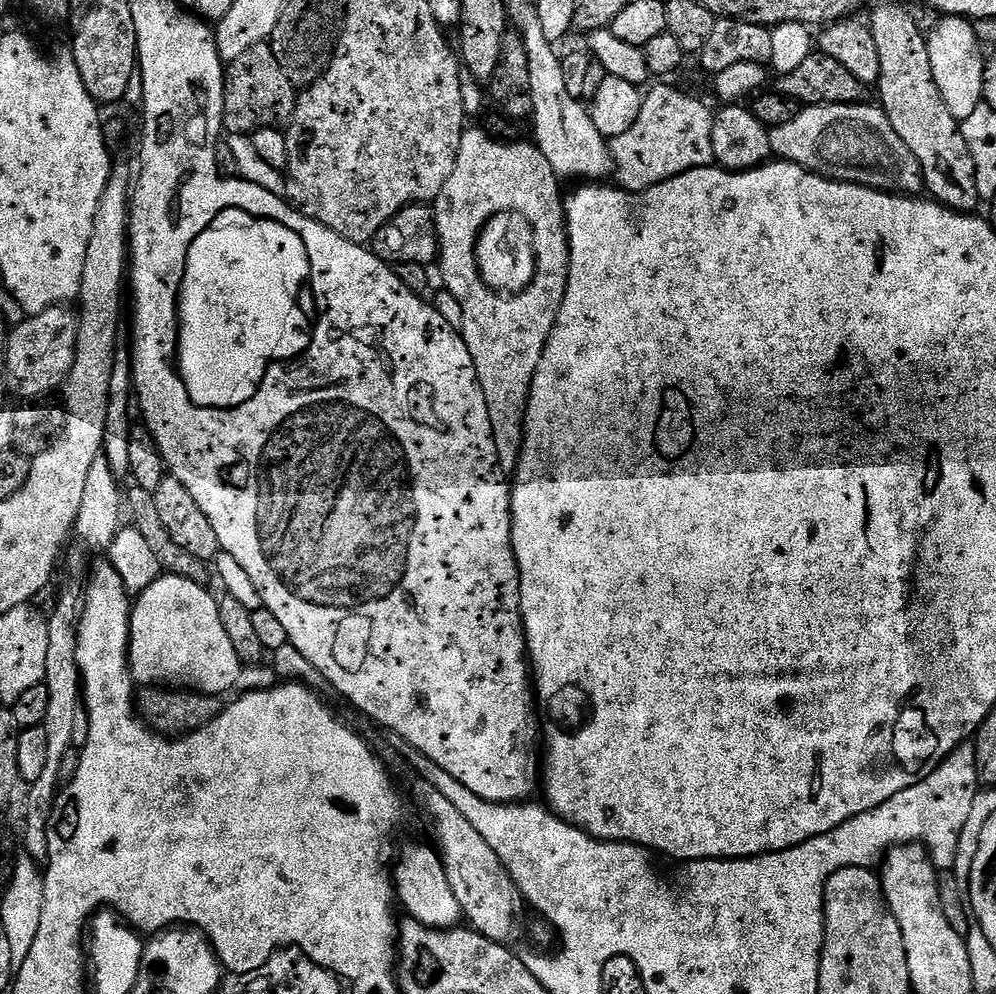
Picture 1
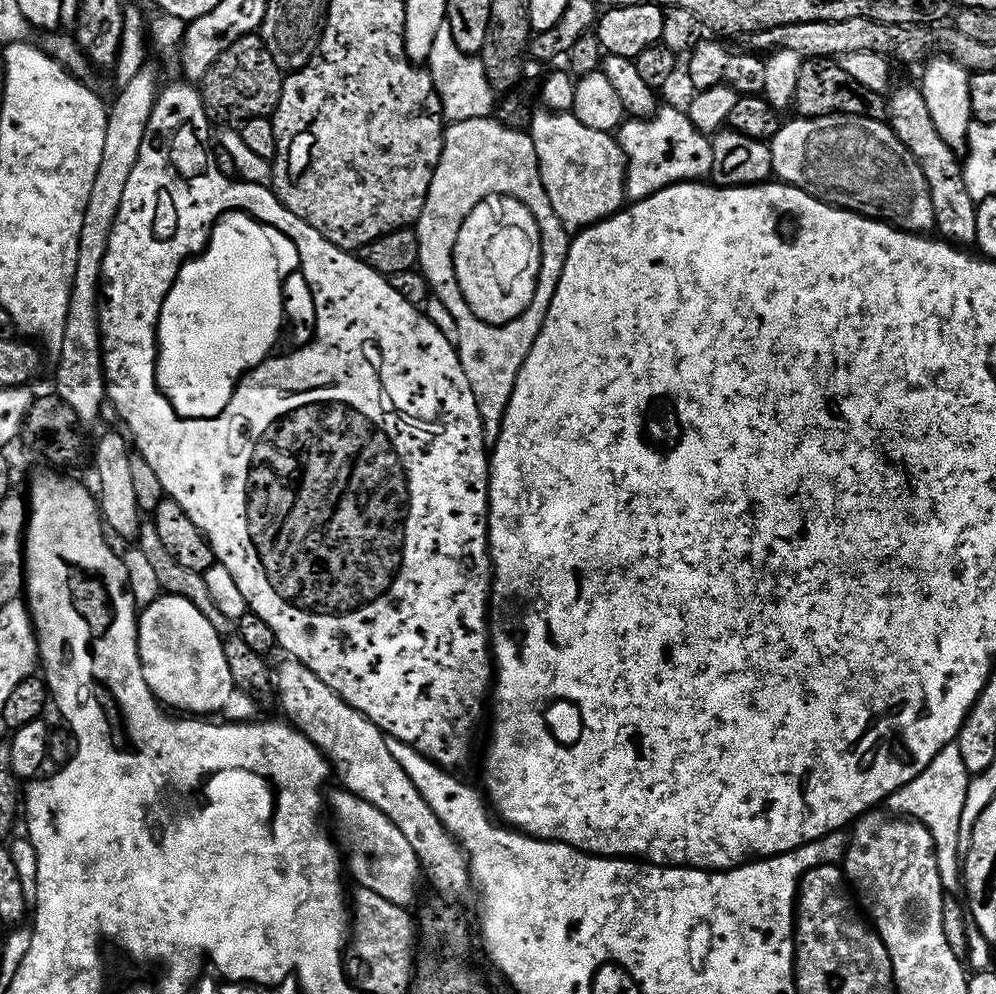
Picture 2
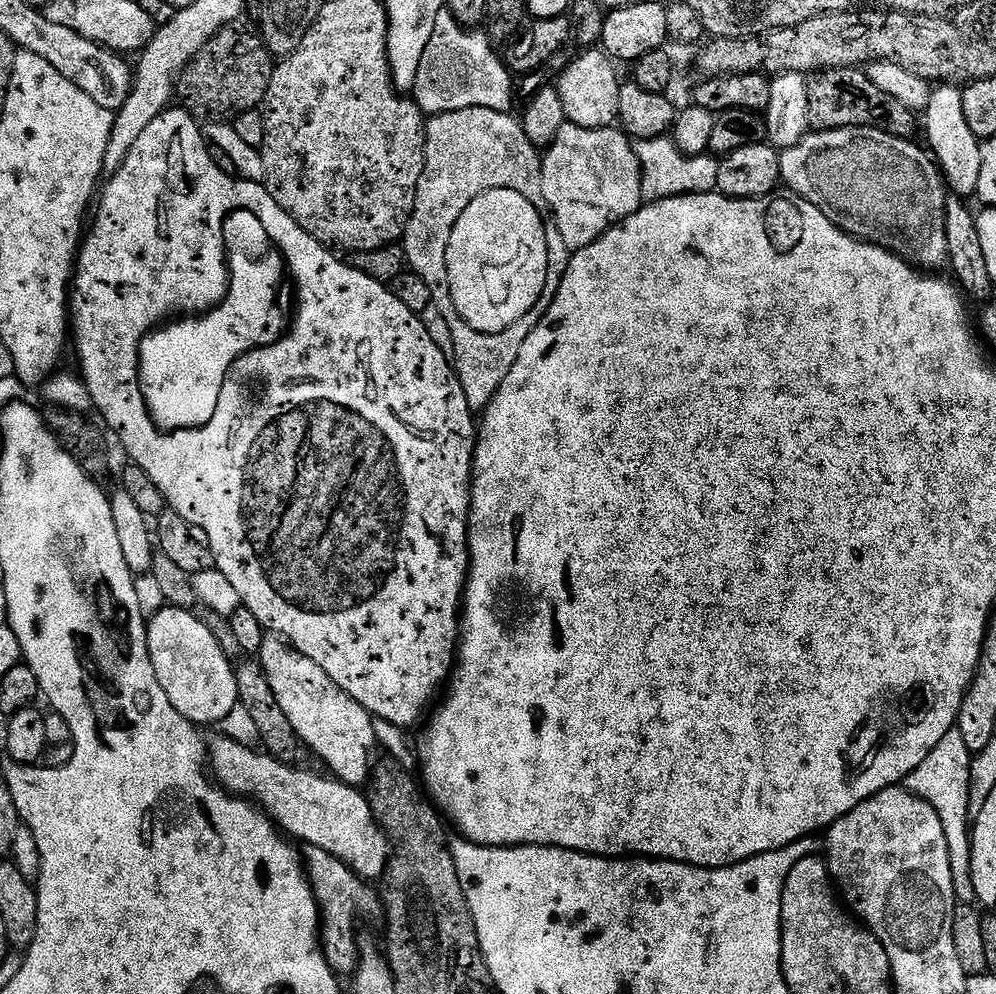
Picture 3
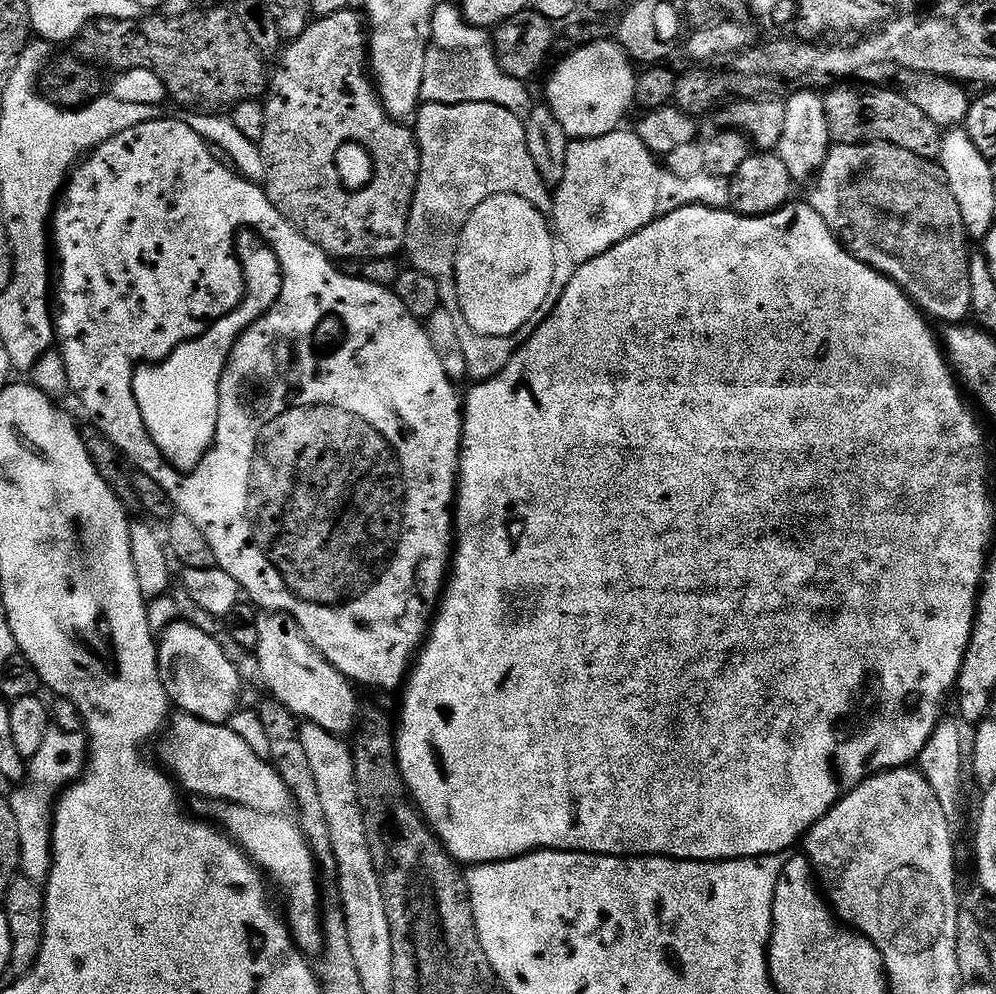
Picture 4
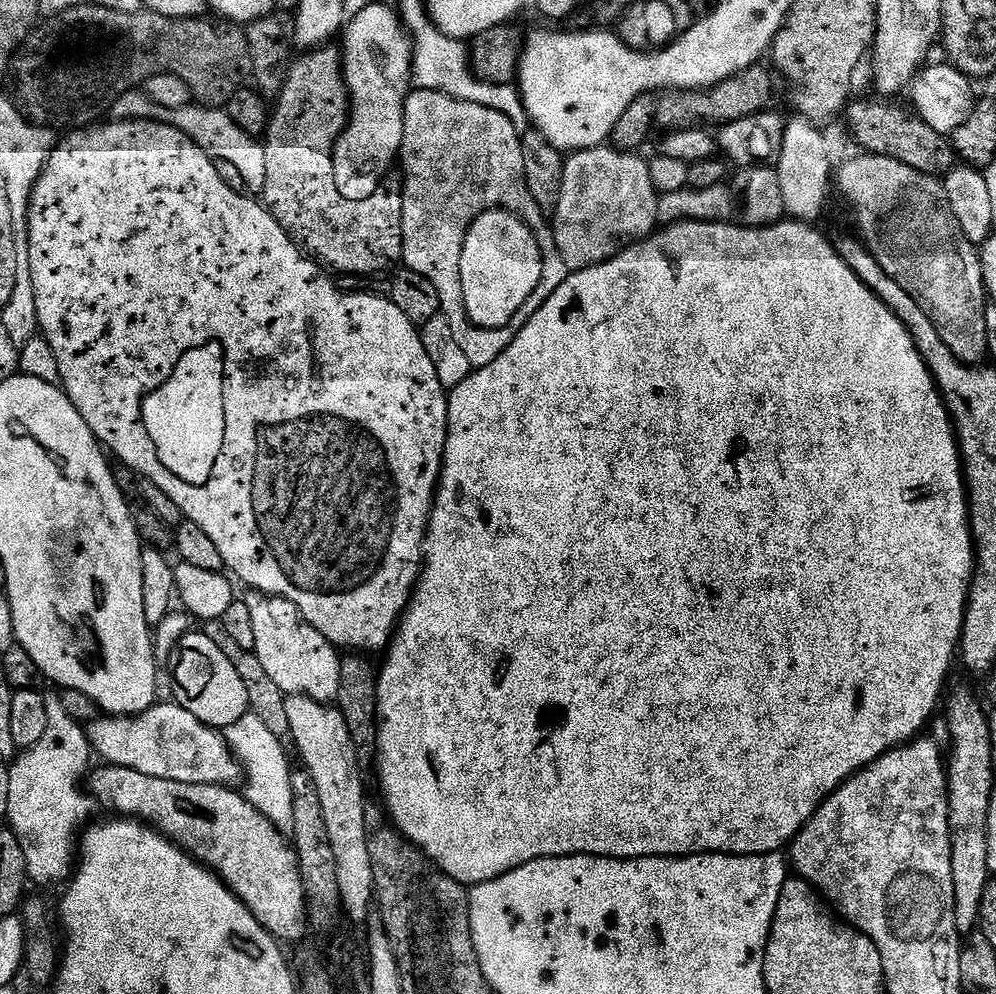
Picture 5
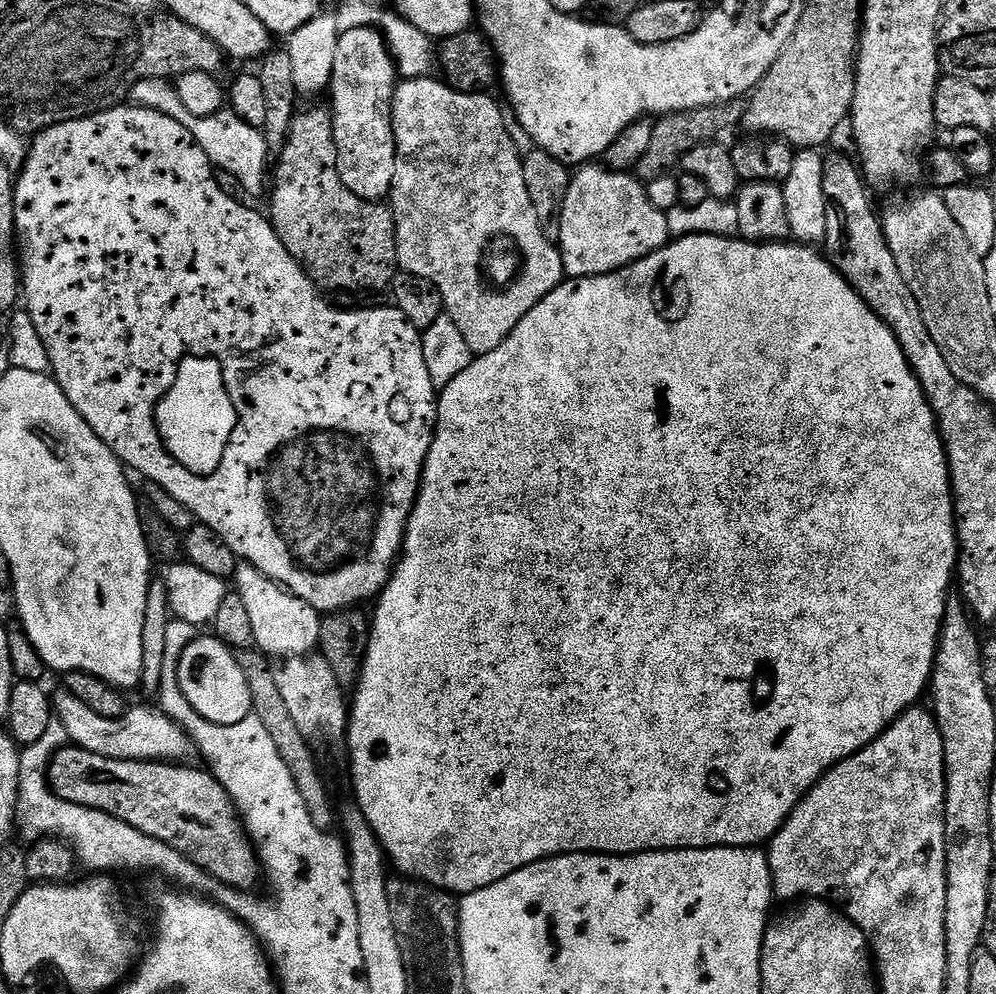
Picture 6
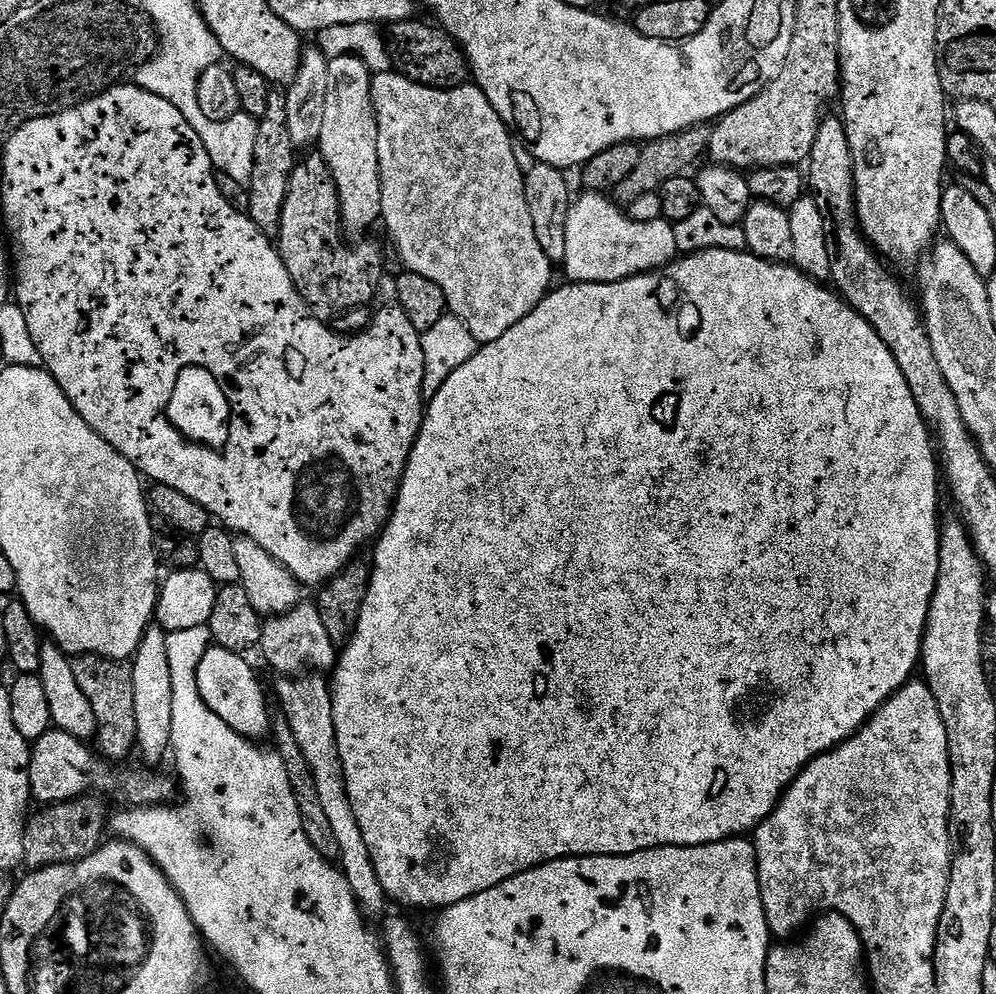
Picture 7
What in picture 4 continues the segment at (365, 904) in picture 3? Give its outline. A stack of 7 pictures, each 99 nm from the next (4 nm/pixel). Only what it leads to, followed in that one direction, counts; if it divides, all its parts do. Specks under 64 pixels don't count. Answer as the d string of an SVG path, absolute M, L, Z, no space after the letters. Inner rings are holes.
M200 798L195 803L197 817L227 832L229 838L252 859L252 863L264 873L274 888L276 883L276 888L284 899L283 911L286 913L286 923L292 940L296 943L296 949L305 958L312 958L312 955L315 957L324 946L321 917L318 915L322 904L322 880L318 875L315 854L311 852L311 846L308 845L297 821L292 818L284 820L288 818L283 815L262 814L246 806L228 804L225 800Z

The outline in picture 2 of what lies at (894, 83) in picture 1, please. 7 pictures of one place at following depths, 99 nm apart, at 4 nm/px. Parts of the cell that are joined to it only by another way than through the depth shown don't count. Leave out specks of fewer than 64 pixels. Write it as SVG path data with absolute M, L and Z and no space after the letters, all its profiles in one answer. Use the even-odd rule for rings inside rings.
M919 87L896 90L897 88L887 97L886 120L891 124L894 134L898 134L898 138L910 150L910 154L914 154L926 174L930 198L934 202L935 231L939 239L945 242L954 244L961 250L971 249L978 238L978 203L970 198L966 188L961 157L945 142L942 134L938 134L938 126L930 114L930 106L923 91Z

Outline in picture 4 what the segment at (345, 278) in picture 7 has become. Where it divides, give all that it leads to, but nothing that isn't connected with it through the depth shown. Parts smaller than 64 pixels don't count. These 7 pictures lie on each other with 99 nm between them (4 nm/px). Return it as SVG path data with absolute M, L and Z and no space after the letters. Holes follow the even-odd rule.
M345 10L338 13L332 13L329 16L322 16L313 19L298 39L291 41L279 53L280 65L276 72L271 73L270 83L266 89L266 99L263 101L264 113L266 114L266 134L262 134L260 139L260 153L264 163L264 179L262 187L268 196L268 200L278 211L285 216L289 222L295 226L301 234L314 246L318 246L333 261L343 262L345 260L355 260L363 262L366 260L390 260L401 255L408 229L408 215L412 209L412 199L416 193L416 183L420 173L420 148L416 145L416 138L411 127L403 128L403 123L393 120L387 112L384 111L379 97L376 95L373 81L370 79L370 68L368 50L366 47L366 24L360 16L353 10ZM347 144L360 144L372 155L374 161L374 171L372 181L362 190L350 192L340 187L340 180L336 177L336 155L342 146Z

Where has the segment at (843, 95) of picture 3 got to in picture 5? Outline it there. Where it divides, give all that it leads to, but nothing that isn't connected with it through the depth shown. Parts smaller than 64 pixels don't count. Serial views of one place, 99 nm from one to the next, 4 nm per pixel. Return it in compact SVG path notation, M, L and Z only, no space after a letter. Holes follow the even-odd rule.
M884 98L876 100L853 99L846 109L848 116L848 132L861 144L865 153L874 156L894 158L914 170L922 170L922 174L930 174L943 178L957 167L956 151L952 149L952 141L938 130L926 126L921 116L915 111L899 108L896 102Z

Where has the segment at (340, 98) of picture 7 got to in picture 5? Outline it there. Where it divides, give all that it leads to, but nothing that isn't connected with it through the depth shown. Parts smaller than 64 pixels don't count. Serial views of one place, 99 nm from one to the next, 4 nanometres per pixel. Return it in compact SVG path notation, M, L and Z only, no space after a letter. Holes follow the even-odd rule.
M369 2L361 12L355 13L347 21L346 27L342 32L342 39L344 38L344 44L342 43L342 59L344 61L344 81L348 87L348 99L351 104L350 115L348 118L348 124L344 127L344 133L336 139L336 145L332 151L332 161L334 162L334 186L340 188L340 192L348 200L365 200L370 198L370 194L374 194L374 190L378 190L380 183L389 175L388 172L397 163L400 147L402 146L402 138L404 137L404 103L408 100L408 93L413 87L412 80L412 38L411 35L404 27L404 23L400 18L400 13L395 7L392 8L388 4L376 4L376 2Z

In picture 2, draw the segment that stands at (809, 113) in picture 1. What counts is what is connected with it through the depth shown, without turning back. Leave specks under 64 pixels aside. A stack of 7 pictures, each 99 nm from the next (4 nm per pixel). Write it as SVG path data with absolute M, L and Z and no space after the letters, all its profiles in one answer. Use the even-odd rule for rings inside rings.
M819 116L818 118L792 118L792 121L781 123L776 135L770 141L772 149L772 171L777 181L791 184L793 188L800 188L806 194L818 198L824 204L831 204L834 208L844 208L848 212L857 212L860 216L868 216L872 220L882 220L891 224L894 228L901 228L903 232L915 232L917 234L928 234L936 227L934 218L934 202L930 198L930 186L926 182L926 174L922 166L910 154L910 150L894 134L891 124L884 120L875 120L865 116Z

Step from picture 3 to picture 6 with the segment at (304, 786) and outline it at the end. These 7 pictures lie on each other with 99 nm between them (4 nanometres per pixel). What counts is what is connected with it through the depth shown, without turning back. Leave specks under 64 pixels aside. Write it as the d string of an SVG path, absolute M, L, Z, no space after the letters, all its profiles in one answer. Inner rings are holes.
M61 690L60 693L55 693L54 696L55 719L60 720L62 726L66 726L66 734L69 741L77 748L85 748L86 750L90 750L90 754L102 754L102 758L114 758L115 760L187 761L187 756L193 755L194 752L192 740L188 736L188 733L172 717L164 715L163 712L157 710L155 707L152 708L129 707L119 720L115 720L114 718L106 718L102 714L90 710L90 706L86 706L86 702L82 702L82 698L78 698L70 691Z

